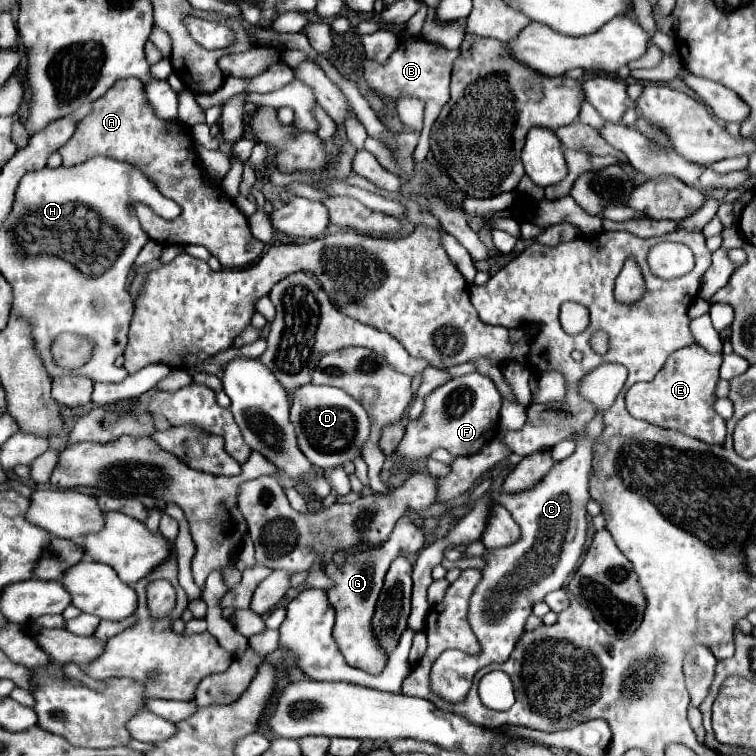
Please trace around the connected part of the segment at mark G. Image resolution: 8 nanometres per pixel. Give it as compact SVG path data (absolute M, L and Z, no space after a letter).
M401 516L395 524L395 530L391 538L377 548L365 550L365 552L353 552L347 554L347 560L343 568L339 568L335 562L323 564L327 576L335 580L335 588L327 590L329 602L335 606L337 622L335 622L335 642L345 656L349 666L357 666L369 674L381 674L381 670L387 664L387 656L379 646L375 646L375 638L371 638L371 614L375 612L377 596L383 588L383 578L391 566L391 562L401 554L417 554L425 546L425 534L423 530L409 518Z

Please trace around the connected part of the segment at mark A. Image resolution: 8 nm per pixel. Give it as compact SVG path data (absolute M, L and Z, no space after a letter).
M137 78L119 80L103 98L97 98L91 112L79 122L67 146L59 148L59 154L63 156L63 166L77 166L95 156L109 156L137 166L165 198L171 198L181 206L181 214L171 222L157 216L145 204L133 206L143 232L163 246L201 244L217 256L225 268L243 268L257 262L263 254L265 244L249 232L247 216L235 206L233 200L225 196L221 186L211 188L205 182L205 170L195 152L191 132L179 120L157 118L147 102L143 82Z

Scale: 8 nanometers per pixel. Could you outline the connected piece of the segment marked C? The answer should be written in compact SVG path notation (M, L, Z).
M597 414L591 422L587 422L585 426L585 436L577 442L575 452L557 462L551 470L551 474L547 474L547 478L543 478L543 482L539 482L539 486L525 490L523 494L511 494L505 496L499 490L491 490L491 496L505 506L511 516L515 518L515 522L521 526L521 540L513 546L507 548L499 548L499 550L491 550L491 556L487 556L487 566L481 570L483 580L479 582L479 586L475 588L473 596L471 596L471 604L469 604L469 624L475 632L475 636L481 642L481 654L463 654L457 650L447 650L443 652L433 666L433 678L431 678L431 686L433 690L443 696L449 702L459 702L465 698L467 690L471 688L473 676L477 670L481 670L483 666L491 664L491 662L505 662L519 638L519 634L525 630L525 620L531 614L531 608L535 602L541 602L545 598L545 594L559 590L565 580L571 576L571 572L577 568L583 550L585 550L585 542L587 542L587 502L589 502L589 474L591 474L591 462L593 462L593 440L603 432L603 416Z

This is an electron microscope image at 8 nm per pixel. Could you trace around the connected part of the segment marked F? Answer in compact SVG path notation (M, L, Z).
M473 372L453 378L425 398L425 408L419 418L407 424L397 454L413 462L427 458L437 448L445 448L453 456L477 454L493 438L493 428L497 434L499 410L501 410L499 390L489 376Z

